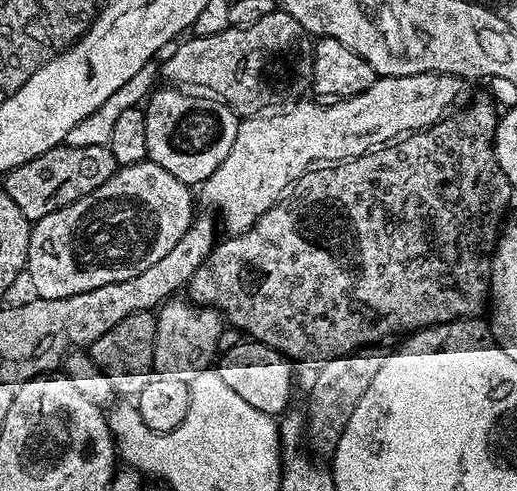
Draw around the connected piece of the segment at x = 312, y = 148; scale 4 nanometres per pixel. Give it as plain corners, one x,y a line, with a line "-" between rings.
450,73
378,77
372,83
372,87
351,97
334,99
329,103
302,99
286,107
291,109
283,108
269,115
247,117
239,124
236,139
232,142
232,151
228,151
224,163
220,163
220,167
212,171
208,180
202,182
201,204
203,201
204,204
211,205
215,209
213,212
220,218
221,228
223,230
226,228
227,234
248,231
248,227
252,227
252,223
256,223
256,219
260,219
264,211
272,208
282,198
283,193
293,187
306,172
323,163
337,163
359,157
370,152
371,149
399,140
408,133
417,133
419,129
427,129
430,125
435,125
463,100
461,97
466,93
466,85
467,82
463,78
453,77

